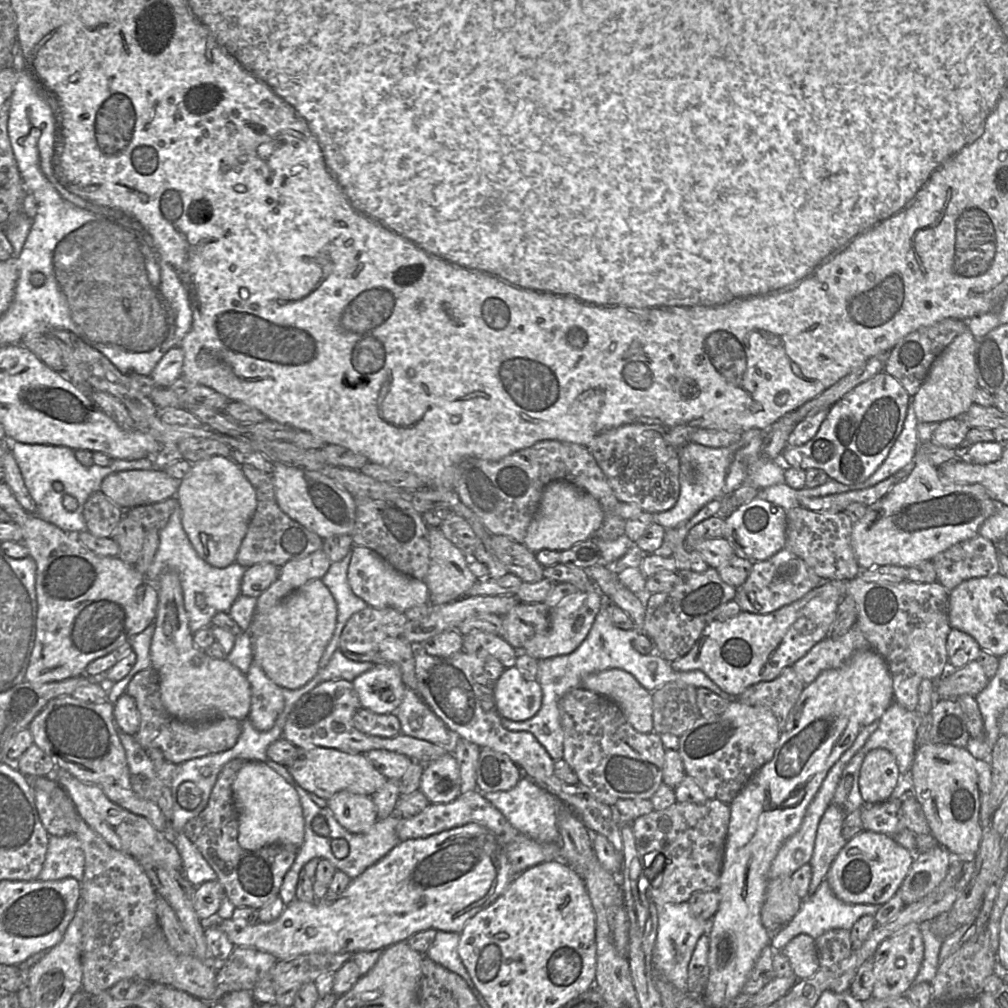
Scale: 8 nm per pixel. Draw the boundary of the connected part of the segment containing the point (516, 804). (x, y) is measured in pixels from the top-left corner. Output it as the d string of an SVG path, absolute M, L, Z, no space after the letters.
M524 776L509 791L482 793L519 831L541 843L559 842L557 816L563 806L567 807L554 794L541 788L531 779Z

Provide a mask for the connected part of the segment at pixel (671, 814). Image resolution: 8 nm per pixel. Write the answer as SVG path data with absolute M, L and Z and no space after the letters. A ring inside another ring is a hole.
M718 799L703 804L676 802L631 822L649 897L658 904L688 902L693 892L717 890L730 821L730 805Z

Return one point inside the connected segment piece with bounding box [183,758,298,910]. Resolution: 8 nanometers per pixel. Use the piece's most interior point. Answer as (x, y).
(251, 878)

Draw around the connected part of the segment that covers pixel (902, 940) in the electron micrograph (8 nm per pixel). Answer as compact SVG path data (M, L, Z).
M908 924L885 939L872 958L875 978L872 997L875 999L887 999L906 995L921 968L923 958L924 941L919 924Z

